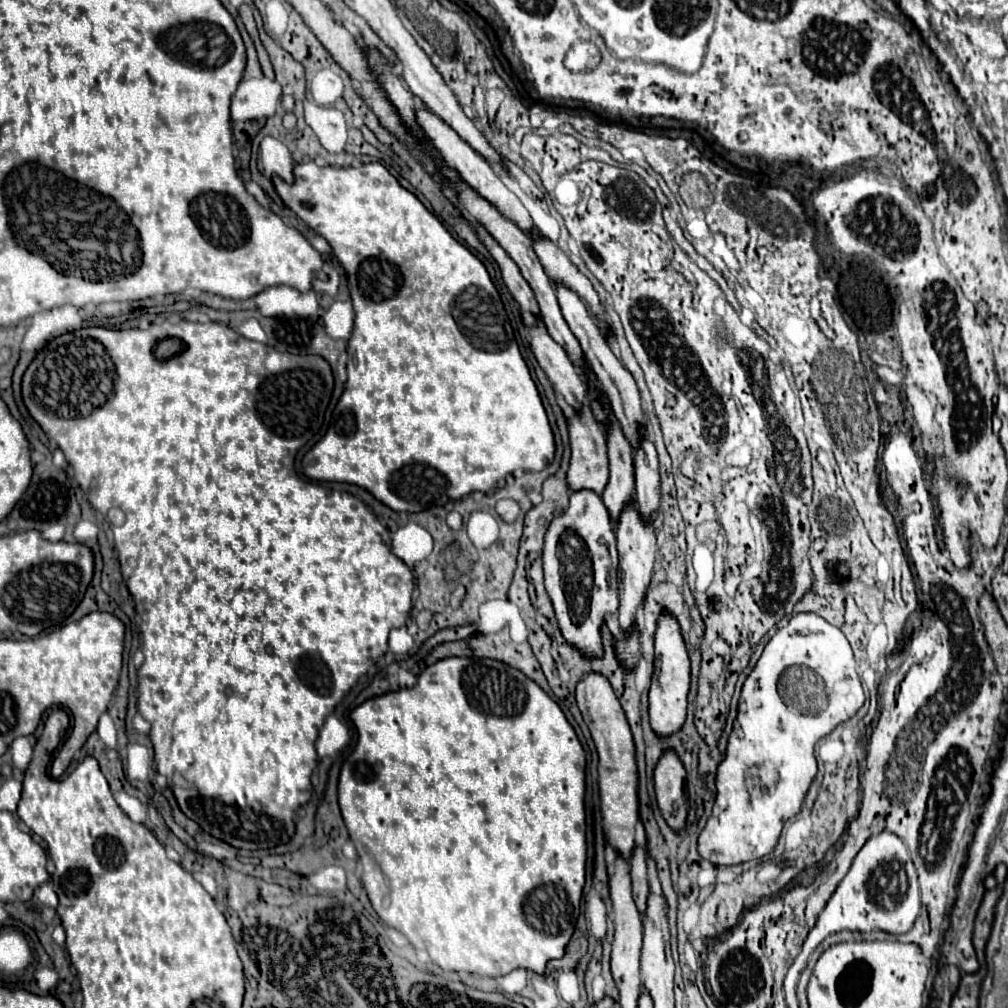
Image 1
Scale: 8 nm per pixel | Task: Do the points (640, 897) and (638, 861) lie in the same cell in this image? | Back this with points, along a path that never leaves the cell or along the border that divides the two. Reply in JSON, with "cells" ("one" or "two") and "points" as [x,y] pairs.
{"cells":"one","points":[[640,879]]}

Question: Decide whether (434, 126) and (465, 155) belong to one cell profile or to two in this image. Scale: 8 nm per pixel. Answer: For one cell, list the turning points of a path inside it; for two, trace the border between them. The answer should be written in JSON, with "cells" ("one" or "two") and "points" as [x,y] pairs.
{"cells":"one","points":[[450,141]]}

